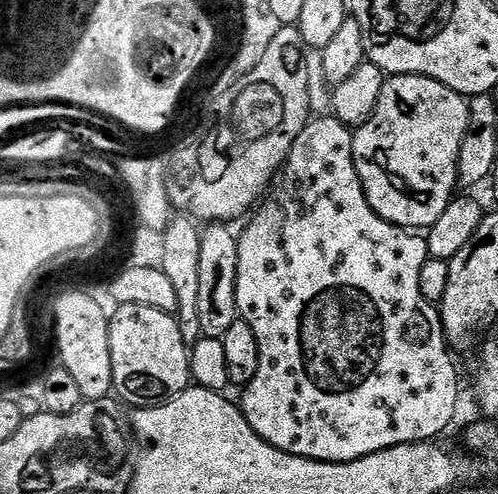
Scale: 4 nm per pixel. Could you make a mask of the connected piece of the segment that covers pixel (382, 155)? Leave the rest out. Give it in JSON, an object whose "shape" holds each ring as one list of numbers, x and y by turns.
{"shape":[[396,74,384,81,373,116,354,131,353,156,365,196,386,222,412,232,423,232,441,220,441,212,449,208,459,186,457,160,469,124,467,103,464,95,420,74]]}

